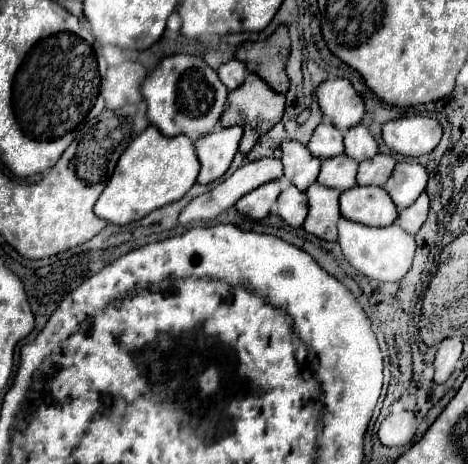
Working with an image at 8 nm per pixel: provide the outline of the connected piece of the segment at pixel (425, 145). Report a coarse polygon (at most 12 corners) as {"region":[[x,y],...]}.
{"region":[[432,117],[384,123],[384,143],[400,155],[430,153],[442,137]]}

